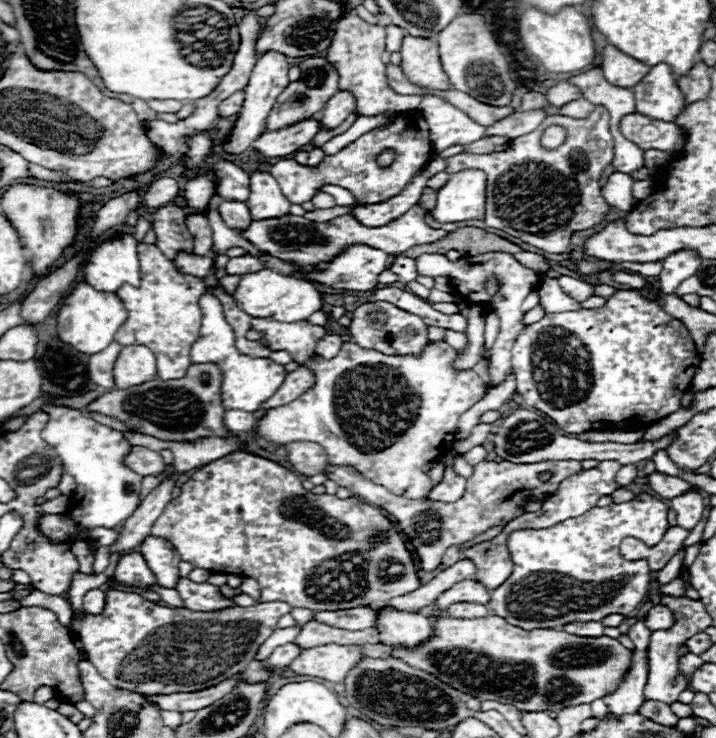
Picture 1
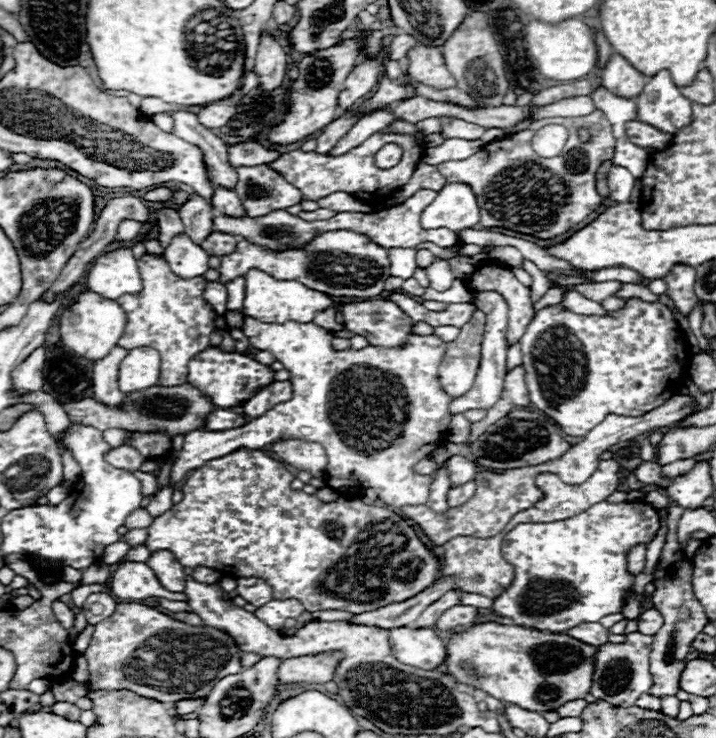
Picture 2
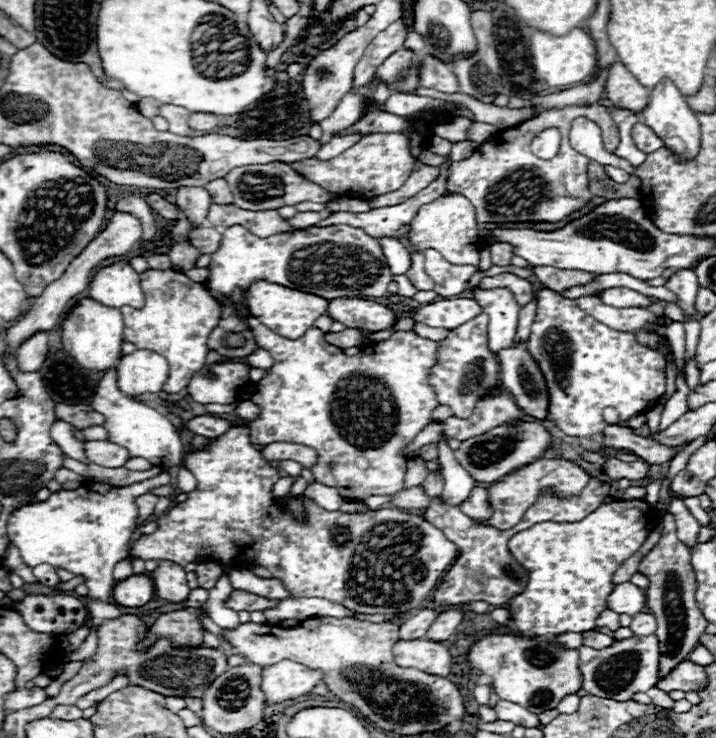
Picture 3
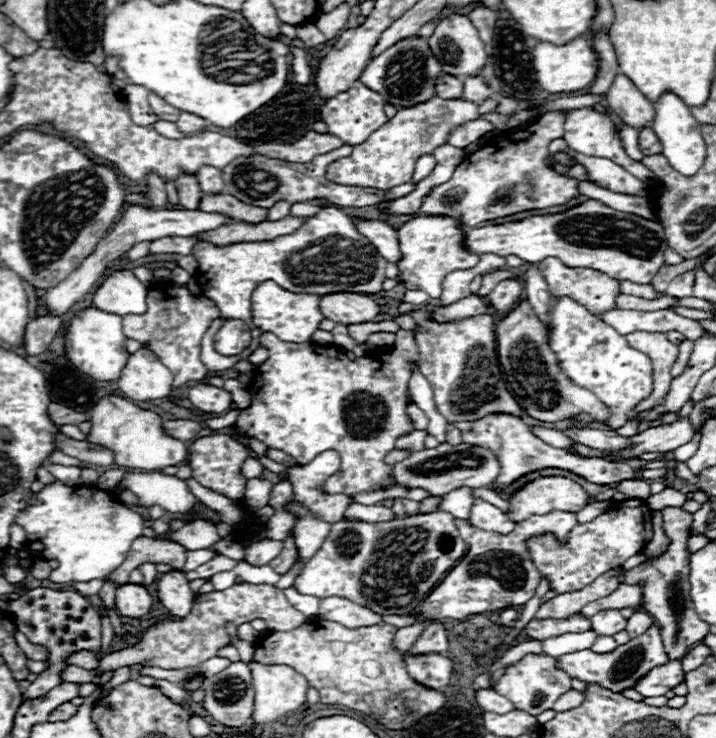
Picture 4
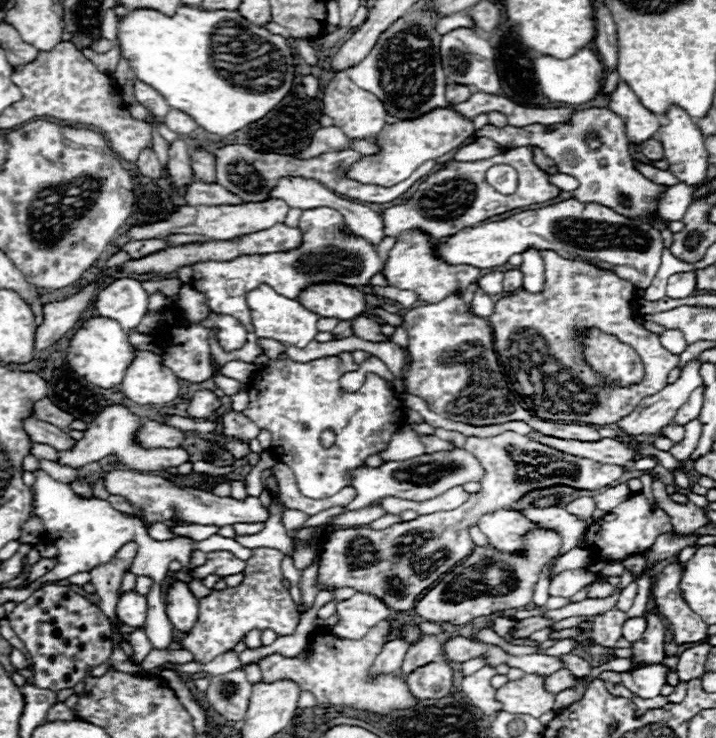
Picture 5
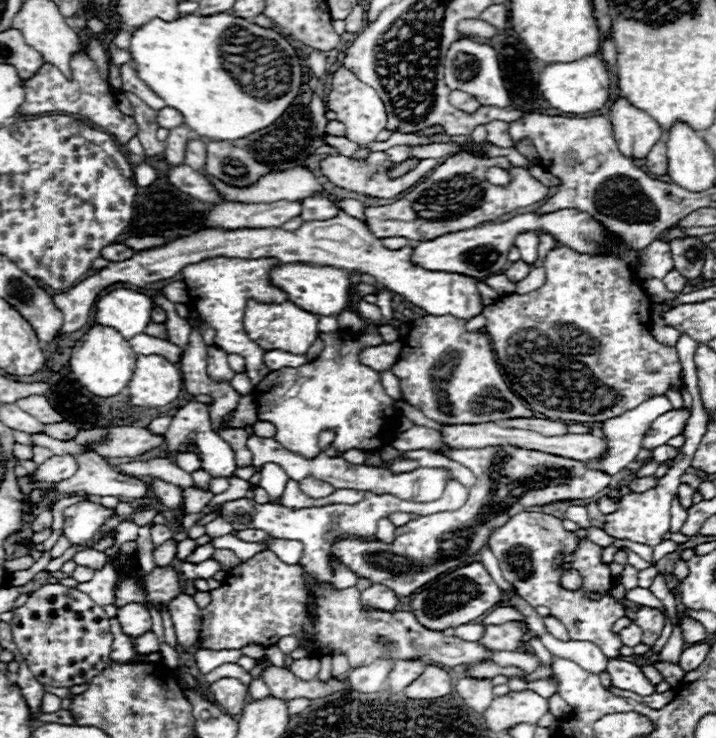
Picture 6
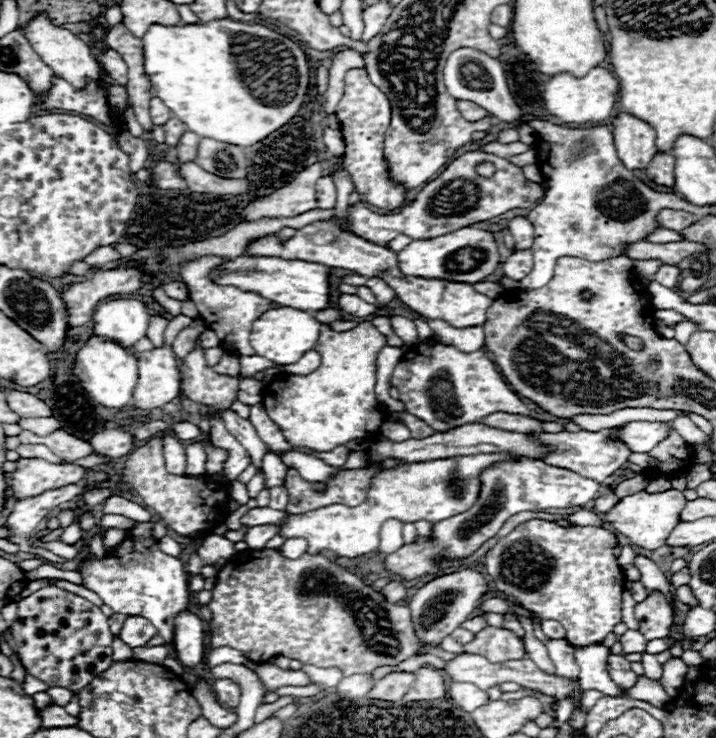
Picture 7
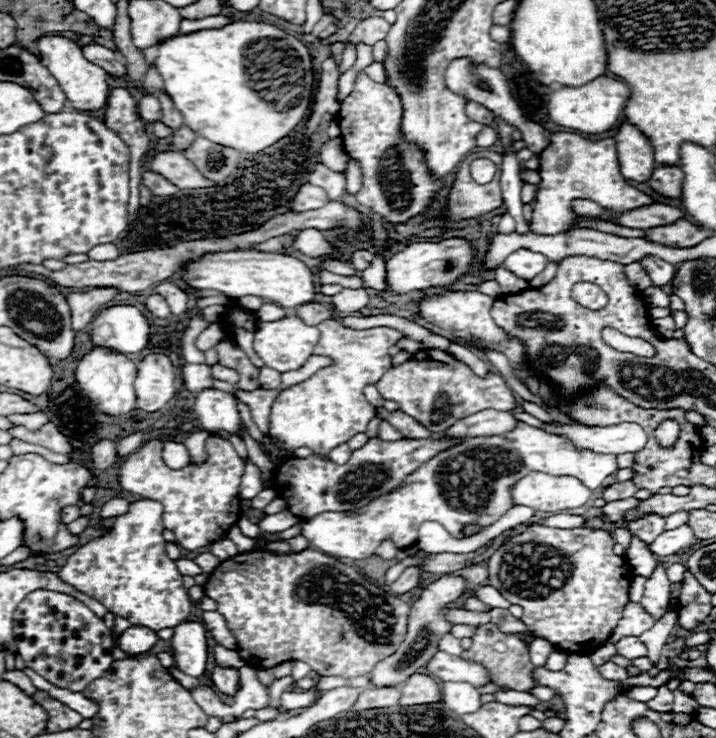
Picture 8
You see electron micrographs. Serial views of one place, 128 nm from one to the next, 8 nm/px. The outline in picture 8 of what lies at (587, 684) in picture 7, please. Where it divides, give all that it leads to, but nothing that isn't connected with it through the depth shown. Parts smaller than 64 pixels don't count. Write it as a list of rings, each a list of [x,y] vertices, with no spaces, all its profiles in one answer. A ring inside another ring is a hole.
[[[632,686],[624,692],[624,696],[632,698],[632,700],[638,700],[638,702],[648,702],[650,698],[656,696],[656,688],[650,688],[650,686]]]

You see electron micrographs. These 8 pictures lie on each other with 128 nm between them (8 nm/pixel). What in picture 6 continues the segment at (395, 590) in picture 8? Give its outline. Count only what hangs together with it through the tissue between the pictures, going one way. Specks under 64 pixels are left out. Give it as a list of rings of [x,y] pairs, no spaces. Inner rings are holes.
[[[370,586],[360,592],[360,600],[364,608],[374,610],[394,610],[398,604],[398,598],[392,590],[386,590],[386,586]]]

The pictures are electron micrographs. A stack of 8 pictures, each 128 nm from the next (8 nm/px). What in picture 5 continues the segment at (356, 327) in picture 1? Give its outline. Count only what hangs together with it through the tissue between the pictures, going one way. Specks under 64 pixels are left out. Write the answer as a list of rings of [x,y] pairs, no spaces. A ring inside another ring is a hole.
[[[310,286],[298,300],[322,318],[354,320],[366,312],[364,292],[350,290],[350,286]]]

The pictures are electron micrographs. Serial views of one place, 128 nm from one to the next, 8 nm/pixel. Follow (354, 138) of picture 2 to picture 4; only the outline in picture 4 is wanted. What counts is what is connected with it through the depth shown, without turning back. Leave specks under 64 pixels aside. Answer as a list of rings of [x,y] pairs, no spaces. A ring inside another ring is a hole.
[[[344,144],[340,148],[334,148],[332,152],[326,152],[322,156],[314,156],[310,162],[286,162],[286,160],[276,160],[276,158],[262,158],[262,156],[248,156],[248,158],[236,158],[222,170],[222,178],[226,182],[226,194],[238,198],[244,204],[250,206],[260,206],[260,208],[272,208],[276,202],[286,200],[290,204],[294,202],[310,202],[310,200],[326,200],[334,206],[372,206],[380,204],[384,200],[384,190],[370,190],[370,188],[354,188],[354,186],[340,186],[340,184],[330,184],[326,180],[326,166],[334,162],[334,158],[342,158],[350,154],[352,146]]]

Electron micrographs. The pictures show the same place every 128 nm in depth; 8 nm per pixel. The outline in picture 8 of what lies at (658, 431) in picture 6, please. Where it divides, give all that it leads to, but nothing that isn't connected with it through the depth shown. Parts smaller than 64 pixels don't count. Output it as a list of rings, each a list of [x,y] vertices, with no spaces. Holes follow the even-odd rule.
[[[622,422],[616,426],[580,426],[580,424],[546,424],[546,432],[566,434],[578,448],[598,450],[602,454],[638,452],[646,446],[648,434],[636,422]]]

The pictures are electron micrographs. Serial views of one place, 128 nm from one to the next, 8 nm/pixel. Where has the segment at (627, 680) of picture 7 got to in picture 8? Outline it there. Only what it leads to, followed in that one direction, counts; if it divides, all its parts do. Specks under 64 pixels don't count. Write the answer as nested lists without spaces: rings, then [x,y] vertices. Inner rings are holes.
[[[606,662],[606,664],[602,664],[600,666],[600,674],[604,676],[604,678],[608,678],[608,680],[614,680],[614,682],[618,682],[618,680],[626,680],[630,674],[626,672],[626,668],[622,668],[622,666],[618,666],[618,664],[614,664],[614,662]]]

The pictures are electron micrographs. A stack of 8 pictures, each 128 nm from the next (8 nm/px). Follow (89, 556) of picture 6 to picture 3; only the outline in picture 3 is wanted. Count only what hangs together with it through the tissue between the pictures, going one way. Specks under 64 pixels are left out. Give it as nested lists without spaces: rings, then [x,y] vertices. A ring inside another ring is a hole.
[[[234,426],[226,434],[218,436],[218,442],[204,452],[188,452],[182,466],[196,476],[196,490],[188,492],[188,500],[176,504],[164,516],[158,516],[158,530],[154,534],[142,536],[134,542],[132,556],[142,560],[172,560],[180,566],[196,562],[200,558],[210,558],[218,564],[230,568],[240,568],[244,564],[258,564],[272,572],[272,578],[282,580],[290,596],[302,598],[326,598],[330,602],[342,604],[348,610],[364,614],[404,614],[406,610],[416,610],[428,600],[432,590],[438,586],[442,572],[454,564],[456,546],[446,540],[446,536],[420,516],[406,514],[396,508],[368,510],[366,514],[348,512],[328,512],[304,494],[296,496],[304,504],[306,520],[296,522],[290,512],[276,502],[272,488],[280,478],[278,468],[274,468],[260,450],[250,441],[246,426]]]

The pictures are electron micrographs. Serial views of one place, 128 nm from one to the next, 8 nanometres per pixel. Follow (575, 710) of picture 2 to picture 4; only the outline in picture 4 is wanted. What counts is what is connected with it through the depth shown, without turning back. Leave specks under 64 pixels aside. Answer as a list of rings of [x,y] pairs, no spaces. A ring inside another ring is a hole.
[[[570,689],[564,692],[556,702],[554,702],[553,710],[556,712],[563,712],[578,707],[580,702],[583,702],[584,694],[576,692],[575,689]]]

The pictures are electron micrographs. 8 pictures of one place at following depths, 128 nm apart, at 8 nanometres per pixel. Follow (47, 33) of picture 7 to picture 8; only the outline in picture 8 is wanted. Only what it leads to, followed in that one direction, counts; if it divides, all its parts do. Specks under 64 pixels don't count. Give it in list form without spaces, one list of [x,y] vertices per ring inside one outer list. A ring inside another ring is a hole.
[[[40,36],[34,42],[34,46],[40,50],[42,64],[50,70],[50,74],[54,74],[54,78],[62,86],[66,98],[70,100],[72,108],[82,110],[82,112],[94,112],[94,110],[100,110],[106,106],[108,94],[110,94],[110,88],[106,84],[108,74],[106,74],[106,70],[88,62],[82,54],[82,48],[74,40],[64,38],[64,36]]]

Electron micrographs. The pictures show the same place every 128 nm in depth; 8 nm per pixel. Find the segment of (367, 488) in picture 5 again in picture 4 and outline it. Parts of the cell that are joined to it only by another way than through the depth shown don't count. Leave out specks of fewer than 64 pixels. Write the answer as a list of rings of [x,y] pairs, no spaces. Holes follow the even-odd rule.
[[[440,444],[430,450],[420,450],[410,454],[406,460],[394,464],[394,476],[396,484],[402,488],[424,488],[432,496],[442,496],[454,488],[460,486],[470,486],[470,488],[480,488],[480,486],[490,486],[500,472],[500,462],[490,452],[488,448],[482,446],[472,446],[472,444]]]

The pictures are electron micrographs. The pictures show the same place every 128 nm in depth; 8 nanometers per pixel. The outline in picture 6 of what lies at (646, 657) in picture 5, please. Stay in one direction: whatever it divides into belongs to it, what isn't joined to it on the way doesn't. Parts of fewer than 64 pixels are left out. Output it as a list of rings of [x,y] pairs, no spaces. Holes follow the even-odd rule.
[[[642,606],[642,608],[636,612],[634,622],[636,622],[638,626],[642,626],[642,630],[644,630],[642,644],[646,644],[646,646],[652,648],[652,646],[656,644],[660,632],[662,632],[662,628],[664,628],[664,616],[662,616],[662,612],[658,612],[658,610],[654,610],[654,608],[648,608],[648,606]]]

